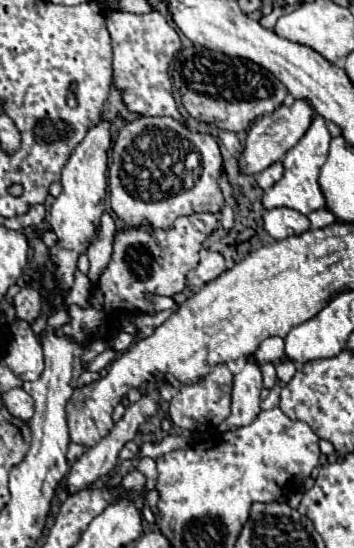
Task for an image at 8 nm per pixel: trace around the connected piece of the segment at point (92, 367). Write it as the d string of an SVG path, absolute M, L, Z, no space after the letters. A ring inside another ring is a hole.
M109 347L103 353L99 354L93 361L88 363L84 370L91 372L99 372L101 369L105 368L108 364L113 362L116 358L117 352Z

